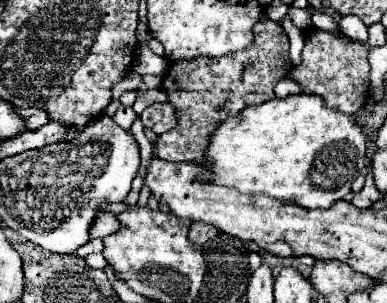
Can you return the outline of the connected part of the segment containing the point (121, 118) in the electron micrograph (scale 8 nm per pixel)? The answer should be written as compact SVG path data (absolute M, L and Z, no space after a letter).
M120 105L120 107L118 107L118 111L116 111L116 113L114 113L114 117L112 117L112 121L114 121L114 123L118 123L120 127L126 127L126 129L130 129L130 127L132 127L134 119L136 119L134 109L132 109L132 107L124 107L124 105Z

